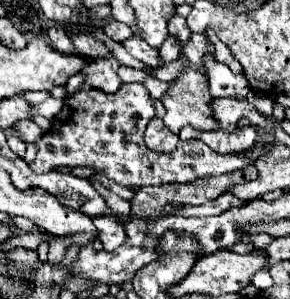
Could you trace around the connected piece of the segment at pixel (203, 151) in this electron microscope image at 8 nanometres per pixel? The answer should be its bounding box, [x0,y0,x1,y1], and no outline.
[30,83,268,187]

